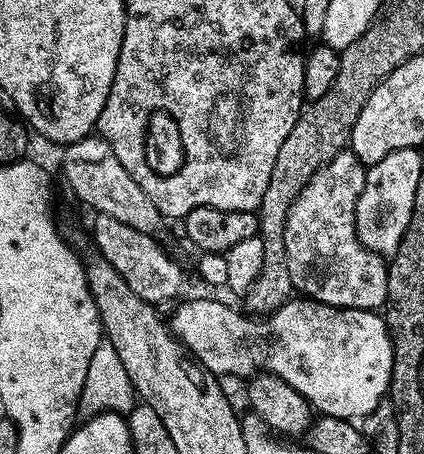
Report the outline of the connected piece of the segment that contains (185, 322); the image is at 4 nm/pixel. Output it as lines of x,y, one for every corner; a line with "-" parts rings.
296,296
263,320
253,320
247,313
244,314
239,314
234,307
216,298
192,298
173,312
170,329
184,349
212,374
233,374
243,380
264,371
277,374
308,401
313,411
321,415
349,420
367,419
385,401
392,367
392,341
388,325
377,311
343,310
340,306
313,302
307,296

